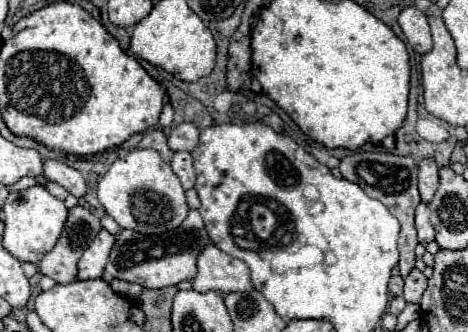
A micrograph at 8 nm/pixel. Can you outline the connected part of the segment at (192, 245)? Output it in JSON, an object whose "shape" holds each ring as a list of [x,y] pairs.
{"shape":[[[190,210],[188,218],[182,222],[180,228],[166,232],[162,236],[146,236],[130,230],[122,230],[120,236],[116,238],[110,260],[106,264],[104,280],[110,282],[114,278],[136,282],[144,288],[164,288],[164,286],[174,286],[180,284],[182,280],[192,280],[198,272],[196,268],[196,258],[200,254],[198,248],[206,248],[210,244],[208,232],[204,228],[202,216],[196,210]]]}

